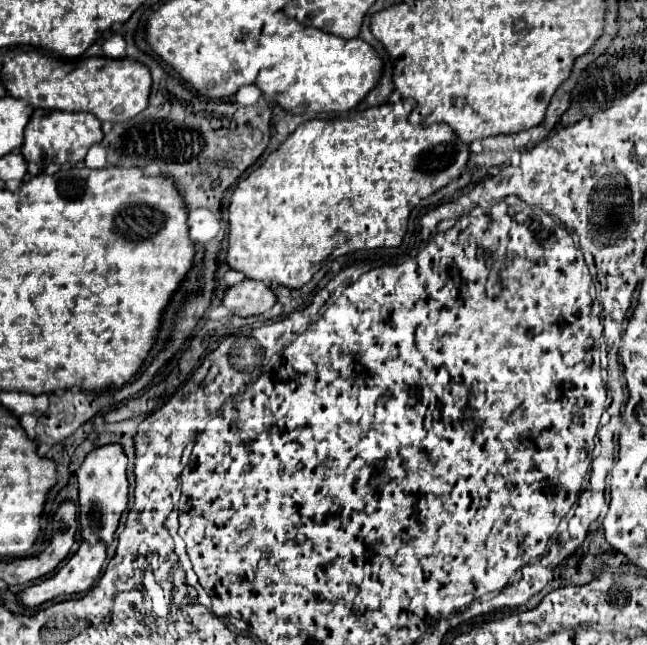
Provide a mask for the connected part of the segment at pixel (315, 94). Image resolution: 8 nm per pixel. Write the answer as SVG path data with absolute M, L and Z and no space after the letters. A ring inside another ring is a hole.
M276 13L276 15L264 25L258 43L260 43L260 51L262 51L264 65L262 65L262 69L260 69L260 75L258 75L258 79L256 79L256 85L262 89L262 93L264 93L264 97L266 97L268 101L278 103L280 107L284 107L286 111L296 113L296 115L306 113L308 109L310 109L312 113L322 113L322 111L326 111L326 113L342 113L342 111L350 111L350 109L354 109L354 107L376 87L376 83L380 81L382 71L384 71L384 59L374 51L374 47L372 47L370 43L366 43L366 41L362 41L362 39L342 39L342 37L334 37L334 35L324 33L324 31L320 31L320 29L300 25L296 19L290 19L290 17L286 17L284 13Z

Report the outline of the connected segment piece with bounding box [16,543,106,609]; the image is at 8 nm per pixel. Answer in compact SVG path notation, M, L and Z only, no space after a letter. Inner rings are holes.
M80 543L80 549L66 561L64 567L60 567L52 577L38 581L32 587L18 593L16 601L24 607L34 609L60 595L76 595L88 591L94 585L96 577L100 575L104 561L106 561L104 543L96 545Z

